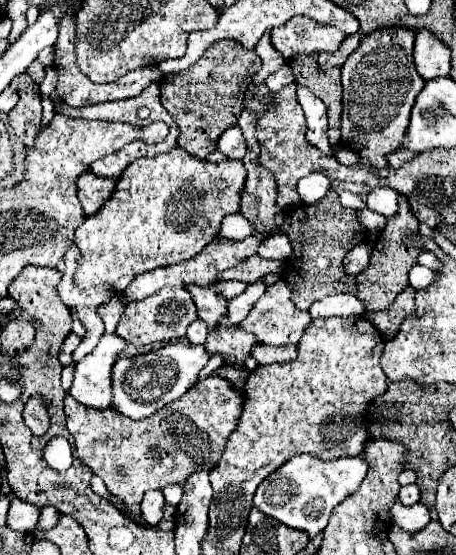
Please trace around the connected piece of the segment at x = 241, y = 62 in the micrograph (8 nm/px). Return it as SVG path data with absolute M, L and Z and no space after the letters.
M218 40L204 52L204 56L196 64L186 70L164 76L160 80L160 100L180 128L178 146L200 160L214 152L218 136L226 128L236 124L242 112L244 92L252 76L260 70L260 66L262 62L256 50L246 50L234 40Z

